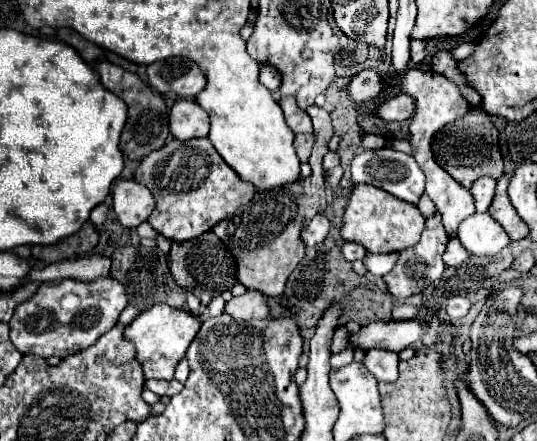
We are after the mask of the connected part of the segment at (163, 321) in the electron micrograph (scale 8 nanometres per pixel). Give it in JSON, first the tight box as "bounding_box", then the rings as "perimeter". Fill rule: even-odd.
{"bounding_box":[128,303,200,381],"perimeter":[[[156,303],[148,309],[144,309],[130,325],[128,325],[128,337],[136,345],[138,359],[142,361],[142,369],[146,379],[166,379],[170,381],[174,377],[174,369],[178,361],[186,355],[188,345],[196,337],[200,329],[200,317],[192,315],[184,309],[174,309],[166,303]]]}

